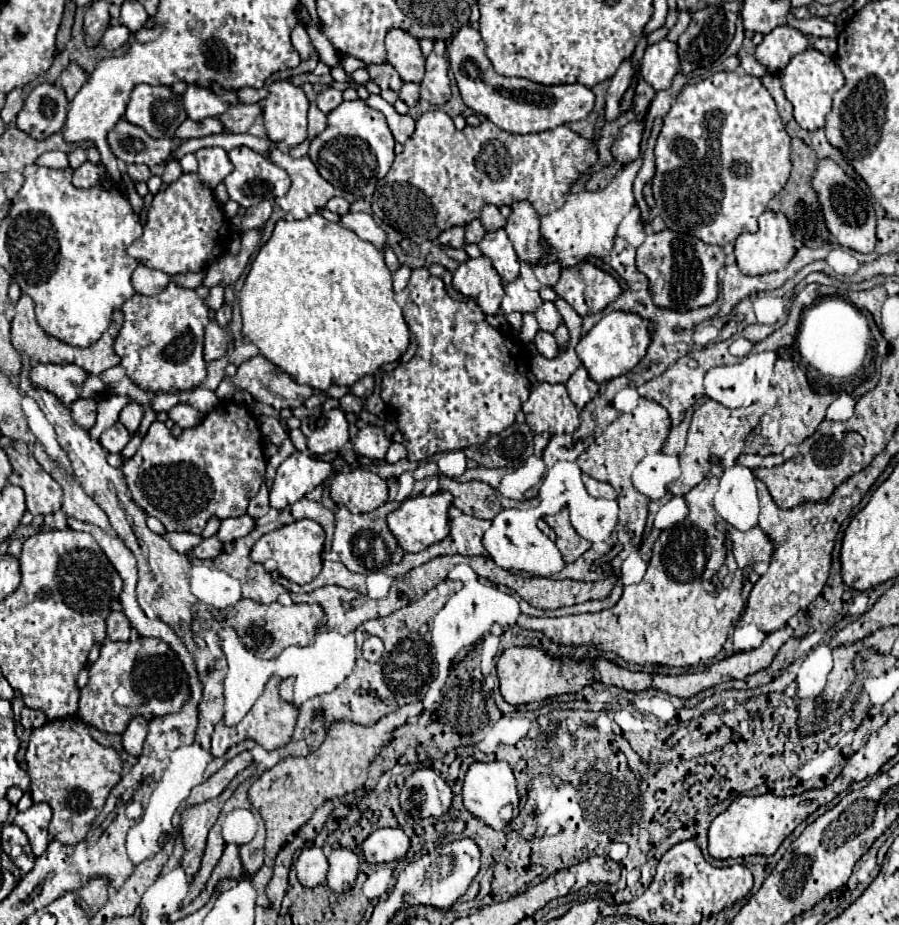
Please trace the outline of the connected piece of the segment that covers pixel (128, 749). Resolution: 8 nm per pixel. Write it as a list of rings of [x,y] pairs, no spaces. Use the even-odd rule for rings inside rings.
[[[143,717],[131,719],[131,723],[127,725],[127,729],[123,733],[123,749],[125,749],[125,753],[137,757],[141,753],[145,735],[147,735],[147,721]]]

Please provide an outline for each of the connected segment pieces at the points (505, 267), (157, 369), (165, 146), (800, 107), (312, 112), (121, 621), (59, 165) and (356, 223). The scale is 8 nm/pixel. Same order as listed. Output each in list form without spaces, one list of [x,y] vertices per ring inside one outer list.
[[[505,229],[485,233],[485,237],[479,243],[479,249],[485,257],[489,257],[493,261],[493,267],[501,275],[503,283],[519,277],[519,257],[517,257]]]
[[[173,281],[153,297],[145,295],[133,295],[129,301],[121,305],[123,313],[123,327],[115,339],[115,353],[121,357],[121,365],[127,369],[127,377],[135,381],[141,389],[145,391],[157,391],[157,393],[167,393],[171,389],[185,391],[197,387],[207,371],[205,371],[205,360],[203,356],[203,331],[205,325],[209,323],[209,307],[205,301],[193,291],[175,285]]]
[[[119,119],[115,127],[107,135],[107,143],[113,155],[123,161],[125,165],[131,163],[145,163],[149,167],[165,163],[171,149],[177,147],[177,141],[163,141],[149,137],[137,125],[131,125],[125,119]]]
[[[809,47],[803,53],[795,55],[787,63],[787,67],[779,71],[779,77],[781,77],[781,83],[783,83],[785,97],[793,105],[793,117],[799,123],[799,127],[807,129],[807,131],[823,129],[825,121],[827,121],[827,115],[831,113],[831,97],[833,97],[833,93],[839,91],[845,85],[843,73],[837,67],[837,63],[831,57],[823,55],[821,51]]]
[[[311,103],[311,107],[309,107],[309,139],[319,135],[325,129],[325,125],[327,125],[327,115],[315,103]]]
[[[111,613],[107,617],[107,637],[111,641],[127,641],[131,633],[131,625],[123,613]]]
[[[47,151],[47,153],[43,153],[37,159],[37,163],[43,165],[43,167],[51,167],[51,169],[65,169],[65,167],[69,167],[67,155],[61,153],[61,151]]]
[[[345,213],[341,215],[341,225],[353,233],[357,233],[361,239],[373,243],[377,249],[385,247],[385,241],[387,241],[387,235],[385,231],[373,221],[371,215],[367,213]]]

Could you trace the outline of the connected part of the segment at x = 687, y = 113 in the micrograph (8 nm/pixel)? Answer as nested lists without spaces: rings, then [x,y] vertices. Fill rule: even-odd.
[[[721,71],[715,73],[695,85],[687,85],[675,99],[675,103],[671,105],[671,111],[665,115],[663,119],[663,129],[657,137],[655,143],[655,155],[657,155],[657,173],[653,177],[653,195],[657,201],[657,215],[665,221],[667,229],[677,231],[677,233],[689,233],[699,237],[705,243],[715,243],[715,245],[725,245],[725,243],[733,243],[741,233],[755,233],[757,227],[757,217],[767,209],[767,203],[785,187],[789,173],[791,173],[791,137],[785,131],[785,125],[777,113],[775,101],[771,97],[771,93],[765,89],[765,85],[747,73],[739,73],[739,71]]]

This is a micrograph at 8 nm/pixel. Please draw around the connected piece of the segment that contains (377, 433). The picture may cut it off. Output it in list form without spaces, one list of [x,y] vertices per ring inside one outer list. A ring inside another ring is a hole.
[[[373,425],[359,429],[359,433],[355,435],[355,439],[351,443],[353,443],[353,453],[357,457],[367,457],[373,461],[385,459],[385,453],[389,449],[389,437],[387,437],[385,429],[373,427]]]

